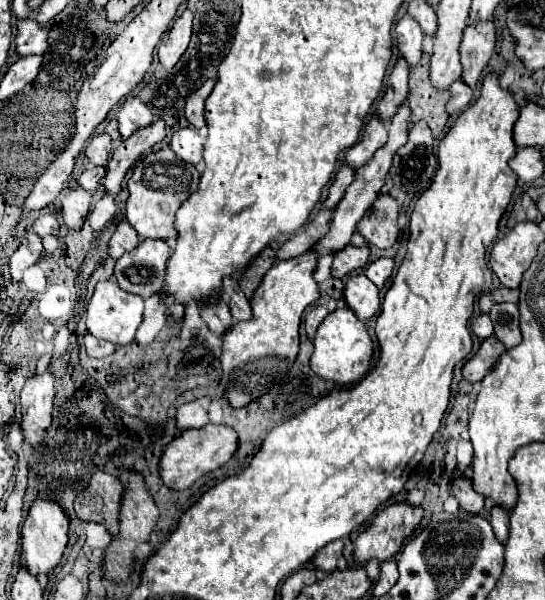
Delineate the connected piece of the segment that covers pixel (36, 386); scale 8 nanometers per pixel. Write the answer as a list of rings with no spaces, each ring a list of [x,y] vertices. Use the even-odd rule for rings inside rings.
[[[50,365],[44,373],[32,373],[20,393],[22,405],[22,433],[30,447],[40,447],[46,429],[50,427],[50,413],[52,413],[52,399],[56,393],[56,379],[50,371]]]

